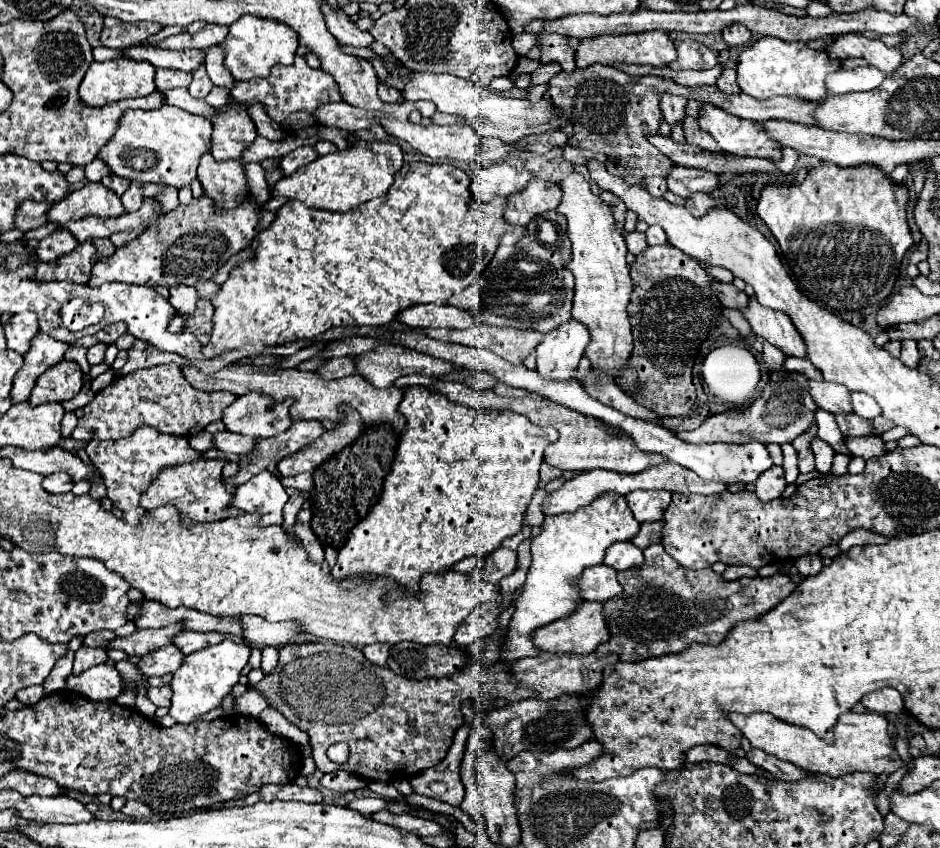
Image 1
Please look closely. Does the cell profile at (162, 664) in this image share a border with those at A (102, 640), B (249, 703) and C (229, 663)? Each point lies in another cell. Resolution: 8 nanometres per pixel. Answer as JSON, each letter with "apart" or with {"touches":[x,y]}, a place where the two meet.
{"A":"apart","B":"apart","C":{"touches":[181,665]}}

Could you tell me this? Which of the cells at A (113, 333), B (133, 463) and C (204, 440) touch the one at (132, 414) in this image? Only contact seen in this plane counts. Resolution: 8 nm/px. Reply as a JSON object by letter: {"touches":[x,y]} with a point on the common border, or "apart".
{"A":"apart","B":{"touches":[135,431]},"C":{"touches":[197,433]}}

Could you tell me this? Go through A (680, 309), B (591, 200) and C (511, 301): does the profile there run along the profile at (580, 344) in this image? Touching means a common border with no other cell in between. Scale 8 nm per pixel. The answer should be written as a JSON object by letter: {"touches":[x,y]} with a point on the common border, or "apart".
{"A":"apart","B":{"touches":[588,331]},"C":{"touches":[557,326]}}

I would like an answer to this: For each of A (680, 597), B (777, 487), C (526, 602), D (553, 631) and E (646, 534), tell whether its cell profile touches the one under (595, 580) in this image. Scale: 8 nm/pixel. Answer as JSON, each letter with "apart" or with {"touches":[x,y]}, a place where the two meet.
{"A":{"touches":[619,584]},"B":"apart","C":{"touches":[579,577]},"D":{"touches":[593,600]},"E":"apart"}

